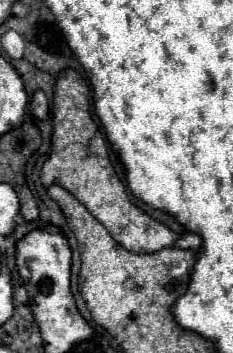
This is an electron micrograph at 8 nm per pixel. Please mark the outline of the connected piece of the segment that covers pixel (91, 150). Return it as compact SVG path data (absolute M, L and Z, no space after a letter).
M63 69L55 81L53 111L51 111L53 135L51 135L51 155L41 167L41 181L45 187L57 183L75 195L99 223L107 227L111 237L133 253L153 253L165 247L171 247L177 235L151 219L139 207L135 207L127 195L127 189L113 171L107 143L91 119L89 113L89 87L85 79L73 71Z

